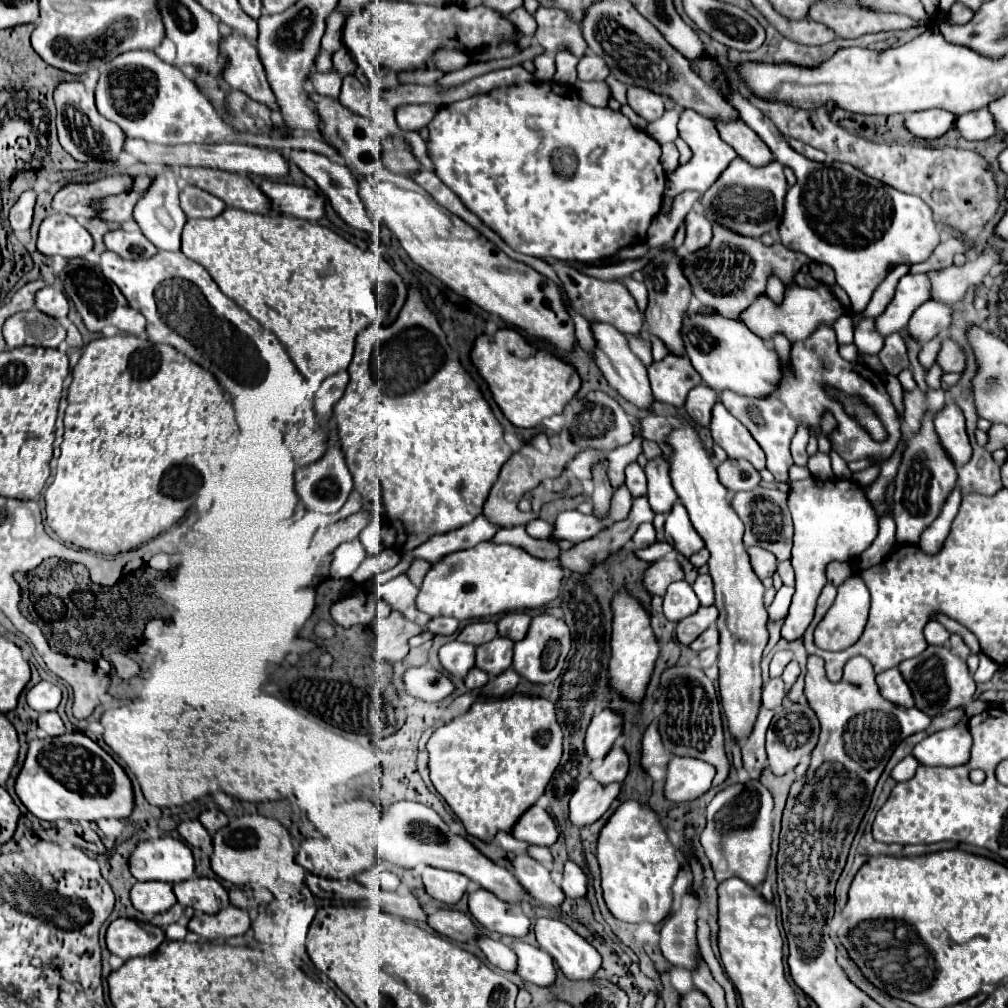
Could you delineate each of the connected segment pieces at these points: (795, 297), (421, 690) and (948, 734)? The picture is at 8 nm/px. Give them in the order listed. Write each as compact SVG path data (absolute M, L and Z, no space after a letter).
M822 284L820 288L812 290L812 288L802 288L802 286L790 286L786 288L784 294L784 302L780 306L776 306L768 296L760 296L744 314L742 320L746 322L746 326L750 326L750 330L754 334L758 334L764 342L772 342L772 336L776 332L786 334L786 338L790 342L796 340L804 340L808 338L818 324L834 324L838 316L842 316L846 312L846 308L850 306L850 298L848 294L840 288L840 286L826 286Z
M430 664L406 670L404 686L410 696L426 700L426 702L438 702L454 690L454 684L450 682L450 678L434 670Z
M958 724L934 732L914 746L914 758L924 766L962 766L970 760L972 736L968 726Z

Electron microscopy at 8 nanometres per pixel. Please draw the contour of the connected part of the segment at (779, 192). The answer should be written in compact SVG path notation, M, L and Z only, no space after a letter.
M736 156L732 164L716 180L716 184L710 186L710 190L702 196L700 206L708 220L720 222L722 226L732 228L742 236L760 238L764 232L774 230L776 234L778 224L782 220L782 212L784 212L786 190L788 186L782 172L782 164L778 164L776 160L770 160L770 164L762 168L754 168L746 160Z

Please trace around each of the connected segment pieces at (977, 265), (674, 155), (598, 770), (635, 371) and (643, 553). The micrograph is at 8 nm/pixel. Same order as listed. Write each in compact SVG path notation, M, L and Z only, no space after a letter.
M988 246L974 260L966 260L964 266L952 264L942 270L928 272L934 300L942 300L946 304L962 302L966 290L988 282L992 276L992 268L998 264L1000 264L1000 250Z
M674 144L662 146L662 166L666 174L672 174L678 168L678 148Z
M612 746L612 750L606 754L606 758L594 766L592 776L600 784L610 784L610 782L622 782L628 774L628 754L622 746Z
M590 324L592 328L592 336L594 336L594 356L596 356L596 364L602 370L602 374L606 376L608 384L618 390L628 402L646 408L652 402L652 390L650 390L650 380L646 376L646 366L640 362L640 358L630 350L626 336L622 336L622 332L618 332L616 328L610 328L610 324Z
M662 542L662 544L652 544L652 546L648 546L648 548L642 548L642 550L634 550L634 554L636 554L638 558L646 560L646 562L656 562L656 560L660 560L664 554L668 554L668 552L672 552L672 550L674 550L674 548L672 548L670 544Z

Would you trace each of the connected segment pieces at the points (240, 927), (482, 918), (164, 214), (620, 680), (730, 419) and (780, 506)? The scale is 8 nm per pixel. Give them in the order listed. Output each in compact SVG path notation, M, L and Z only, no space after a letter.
M228 906L218 914L196 914L188 922L188 930L196 932L204 940L224 940L230 936L242 936L250 928L248 910Z
M476 890L468 898L472 916L488 930L500 932L504 936L522 938L530 930L530 918L524 914L520 904L508 904L496 898L488 890Z
M164 168L162 182L152 184L142 200L138 200L134 208L134 218L142 230L142 234L160 250L180 250L180 234L186 224L186 214L180 208L178 202L178 186L176 186L176 174L172 168Z
M622 590L612 600L612 608L614 608L614 624L612 624L614 630L612 630L612 642L610 642L612 644L612 658L610 658L612 688L622 696L626 696L628 700L640 702L646 692L646 684L652 676L654 662L658 658L660 648L650 626L650 616L640 606L638 600L634 600Z
M716 402L716 406L712 408L710 432L714 442L726 450L728 458L746 458L754 464L756 470L766 468L766 456L758 442L752 438L746 426L742 426L734 416L730 416L730 412L720 402Z
M758 486L758 488L750 490L750 492L734 494L732 508L736 510L736 514L740 516L740 520L746 526L744 546L766 548L780 562L791 558L792 532L794 532L794 528L792 528L792 518L790 518L786 500L788 500L786 492L778 492L776 488L764 488L764 486Z

